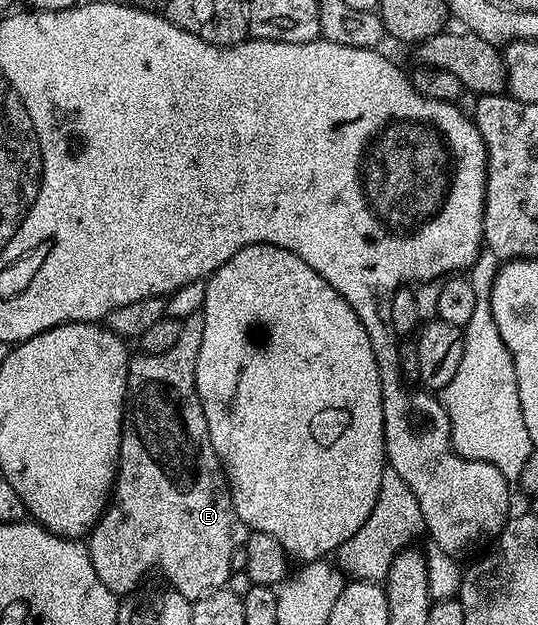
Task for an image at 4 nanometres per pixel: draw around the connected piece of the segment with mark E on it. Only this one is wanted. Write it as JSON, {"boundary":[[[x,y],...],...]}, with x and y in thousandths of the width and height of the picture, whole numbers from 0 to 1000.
{"boundary":[[[374,501],[349,504],[335,518],[335,542],[327,542],[314,562],[305,568],[275,568],[264,565],[257,571],[243,570],[234,586],[234,646],[227,656],[227,701],[223,702],[223,722],[219,723],[219,760],[208,784],[208,800],[199,806],[190,829],[180,834],[175,845],[164,854],[167,874],[167,893],[171,907],[178,907],[178,920],[186,920],[186,933],[201,939],[216,952],[242,949],[264,930],[270,917],[288,910],[303,917],[316,928],[314,941],[333,949],[342,958],[370,962],[385,949],[414,941],[428,923],[428,909],[435,904],[435,890],[444,890],[446,880],[455,874],[461,858],[461,843],[439,824],[439,811],[428,797],[428,778],[420,768],[418,755],[401,728],[401,722],[390,707],[387,696],[387,677],[379,670],[379,651],[368,637],[364,626],[364,568],[372,568],[372,542],[379,542],[379,510]]]}

